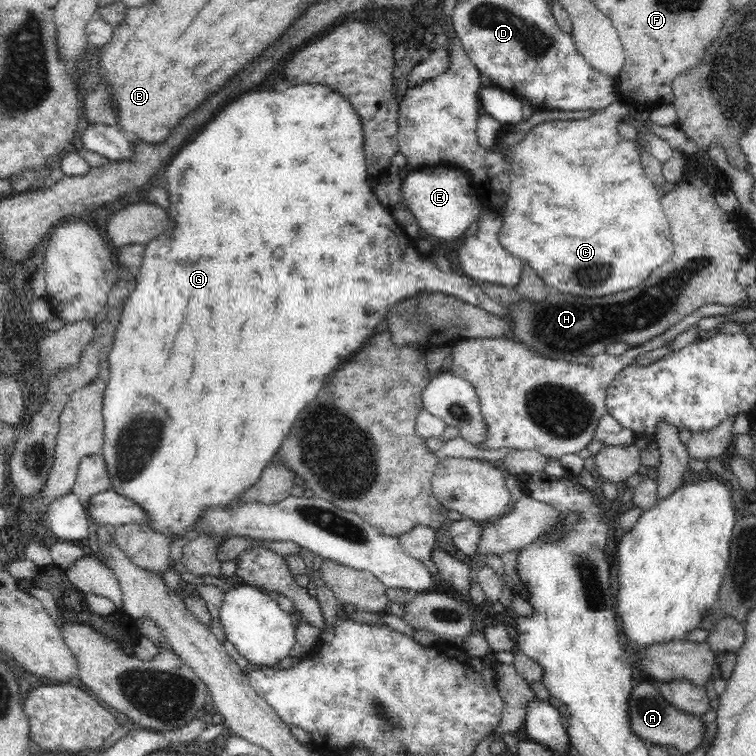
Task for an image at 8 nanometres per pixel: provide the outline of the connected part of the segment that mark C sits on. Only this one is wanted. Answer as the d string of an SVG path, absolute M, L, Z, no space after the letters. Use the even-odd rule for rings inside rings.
M616 98L612 104L594 111L587 118L540 122L530 128L520 142L511 146L510 184L512 186L510 186L510 198L506 202L508 206L502 211L503 225L498 234L498 243L506 252L516 256L516 259L530 267L538 279L542 280L542 283L552 291L562 292L562 294L580 299L598 299L618 295L619 292L638 287L642 282L645 282L652 272L656 272L675 254L669 222L661 205L661 195L649 177L646 176L644 165L642 165L642 155L638 151L638 144L635 141L620 137L618 133L618 125L622 118L631 113L632 104L626 104Z

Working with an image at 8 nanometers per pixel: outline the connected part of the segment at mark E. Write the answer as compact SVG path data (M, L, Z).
M425 167L409 172L401 180L399 189L402 204L416 219L419 230L440 240L460 238L483 208L469 177L451 167Z

